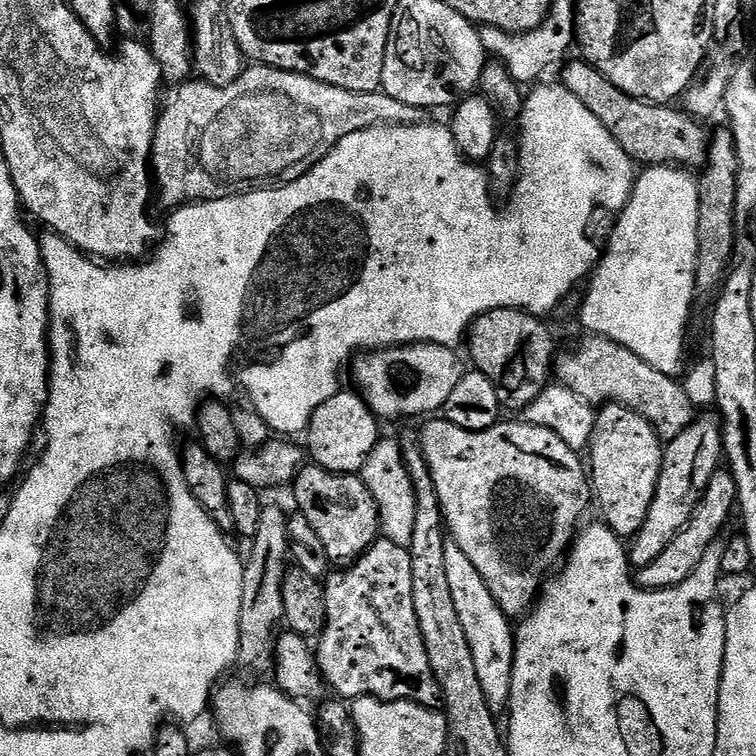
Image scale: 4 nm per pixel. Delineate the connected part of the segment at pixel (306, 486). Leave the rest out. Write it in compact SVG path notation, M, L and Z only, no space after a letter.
M305 463L290 485L296 499L295 511L305 516L311 529L318 534L329 565L347 566L354 563L381 535L380 511L374 502L374 494L359 475L347 472L331 472L314 463Z

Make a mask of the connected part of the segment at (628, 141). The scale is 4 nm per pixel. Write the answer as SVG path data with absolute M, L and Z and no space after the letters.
M569 59L559 69L559 83L570 90L570 94L574 94L574 98L578 98L578 102L582 102L582 106L586 106L586 110L590 110L590 114L594 114L594 118L606 126L606 130L610 130L614 142L626 150L629 161L640 166L670 164L689 170L703 169L708 162L710 132L703 128L705 125L699 119L679 107L676 109L676 106L650 104L646 100L634 98L618 90L618 86L614 86L606 74L590 66L587 60L575 59Z

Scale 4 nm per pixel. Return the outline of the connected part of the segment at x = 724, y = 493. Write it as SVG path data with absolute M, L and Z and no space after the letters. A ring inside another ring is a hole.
M721 466L710 478L704 491L704 497L694 510L688 525L677 534L674 542L670 542L670 546L666 546L666 550L662 550L662 555L659 558L654 558L654 562L650 562L650 566L639 569L635 573L636 583L653 592L663 588L673 588L686 582L686 578L690 578L690 574L694 574L694 570L698 570L702 558L706 558L706 550L710 550L710 542L721 539L722 533L720 531L727 526L728 519L731 518L732 512L734 516L737 508L736 483L731 471L727 467Z

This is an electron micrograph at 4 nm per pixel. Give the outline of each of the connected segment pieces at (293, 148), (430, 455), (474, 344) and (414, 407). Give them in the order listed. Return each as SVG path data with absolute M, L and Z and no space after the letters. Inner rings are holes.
M258 63L245 67L243 74L234 82L230 82L230 86L219 88L213 84L207 84L202 79L192 78L179 85L175 92L176 97L165 108L163 105L162 111L159 113L154 142L152 143L152 162L150 165L150 172L154 177L154 188L158 193L158 200L161 200L168 207L168 210L175 210L182 204L202 204L205 200L221 200L222 198L239 196L257 188L289 184L298 178L302 178L302 174L306 174L314 165L319 164L324 159L324 155L335 144L342 142L342 138L346 138L346 134L354 134L358 130L366 130L367 128L377 128L383 124L414 126L415 124L425 123L430 116L429 109L419 108L418 106L406 106L406 102L398 102L398 98L390 98L382 90L351 92L350 90L342 90L338 86L330 86L326 82L318 82L314 78L303 76L297 72L284 72L280 68L267 68L265 64ZM271 128L276 128L276 140L272 140Z
M443 418L428 422L424 429L419 429L418 435L426 466L430 466L430 478L434 478L434 490L438 490L447 535L474 562L474 570L482 574L500 609L509 618L523 617L536 603L554 569L565 559L585 519L588 504L590 508L593 495L585 461L554 430L542 426L501 422L490 430L471 432Z
M499 308L482 313L469 326L466 345L468 344L468 352L472 355L471 367L486 374L486 378L494 382L501 409L508 411L509 408L510 411L519 413L526 406L530 406L530 402L534 402L544 388L549 387L554 376L558 351L556 352L556 340L552 337L551 330L544 323L541 317L534 316L531 312L523 312L521 308Z
M401 344L394 348L369 350L351 361L350 373L352 372L352 380L356 383L355 391L367 402L369 410L385 421L396 420L399 416L427 417L439 413L446 398L450 398L450 390L458 386L462 375L460 360L452 352L455 351L451 347L442 344Z

